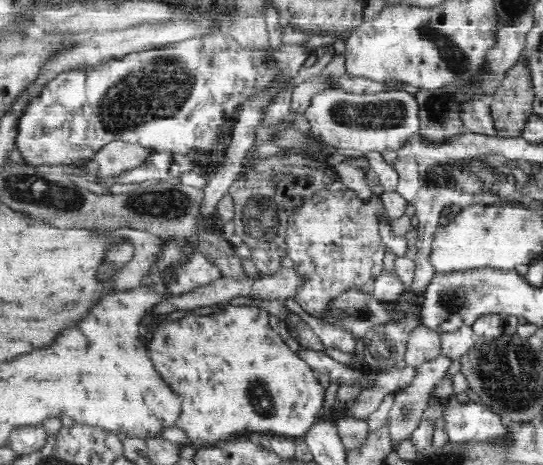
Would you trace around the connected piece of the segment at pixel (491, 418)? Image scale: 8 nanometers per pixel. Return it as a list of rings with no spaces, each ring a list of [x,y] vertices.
[[[451,395],[446,400],[438,400],[441,403],[441,409],[443,409],[443,421],[445,421],[445,431],[449,436],[449,442],[453,443],[486,443],[488,447],[492,449],[507,449],[513,445],[513,434],[507,426],[507,421],[502,420],[501,416],[491,411],[491,407],[487,403],[473,401],[459,401],[457,396]]]

